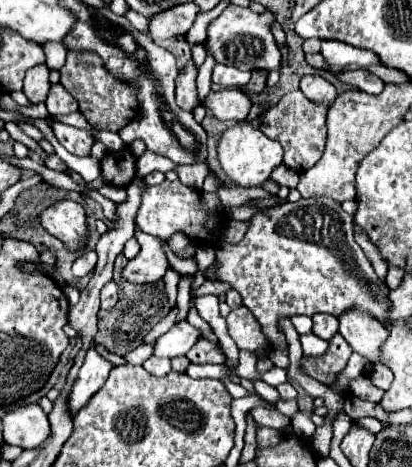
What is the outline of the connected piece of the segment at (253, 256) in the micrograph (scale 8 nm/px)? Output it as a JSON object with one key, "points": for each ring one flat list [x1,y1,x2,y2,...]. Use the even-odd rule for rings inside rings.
{"points":[[312,197,300,199,296,203,284,203,272,209,258,211,248,221,248,231,238,245,218,243,216,247,216,277,220,281,228,281,240,295,242,303,254,313,260,321,264,335,272,341,270,359,276,367,288,369,288,343,278,327,280,317,292,315,314,315,314,313,330,313,338,317,338,313,346,313,346,309,366,309,380,323,386,323,386,297,390,295,388,285,376,275,370,259,362,251,362,247,354,241,352,235,352,217,342,211,338,201,328,197]]}

